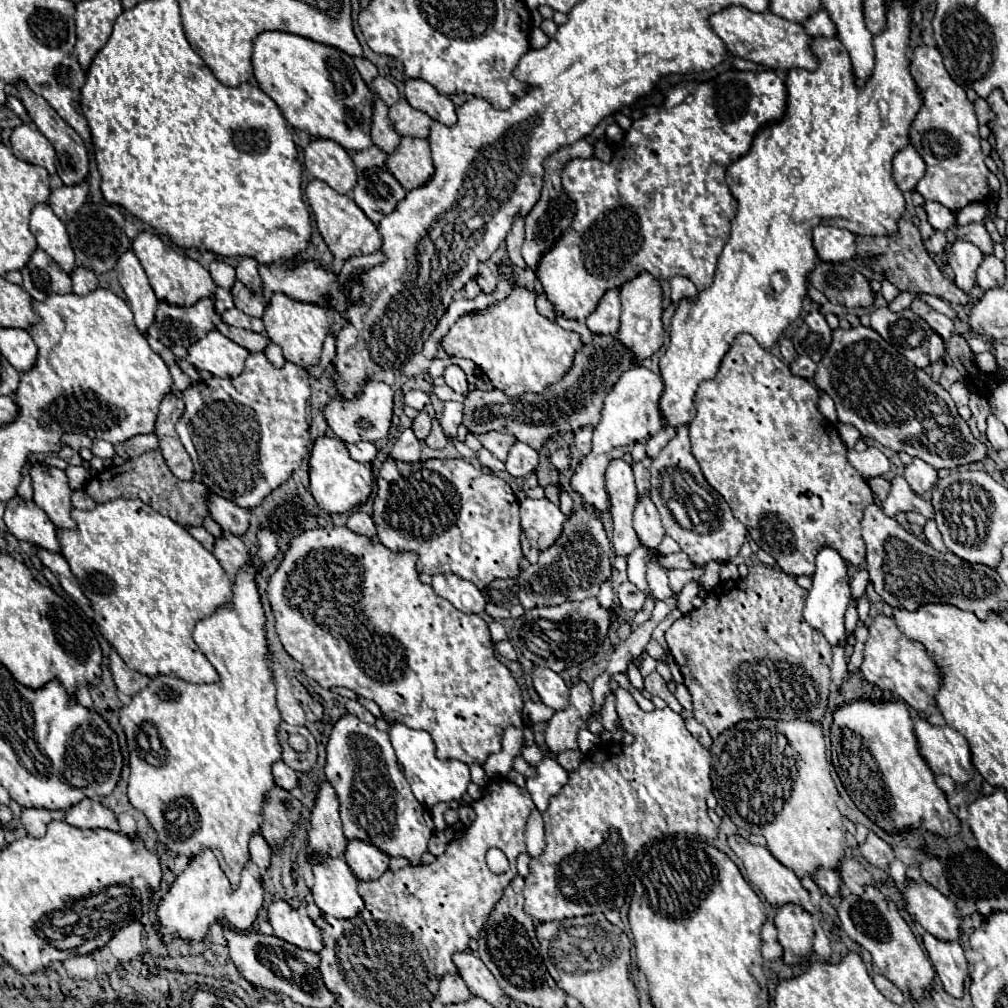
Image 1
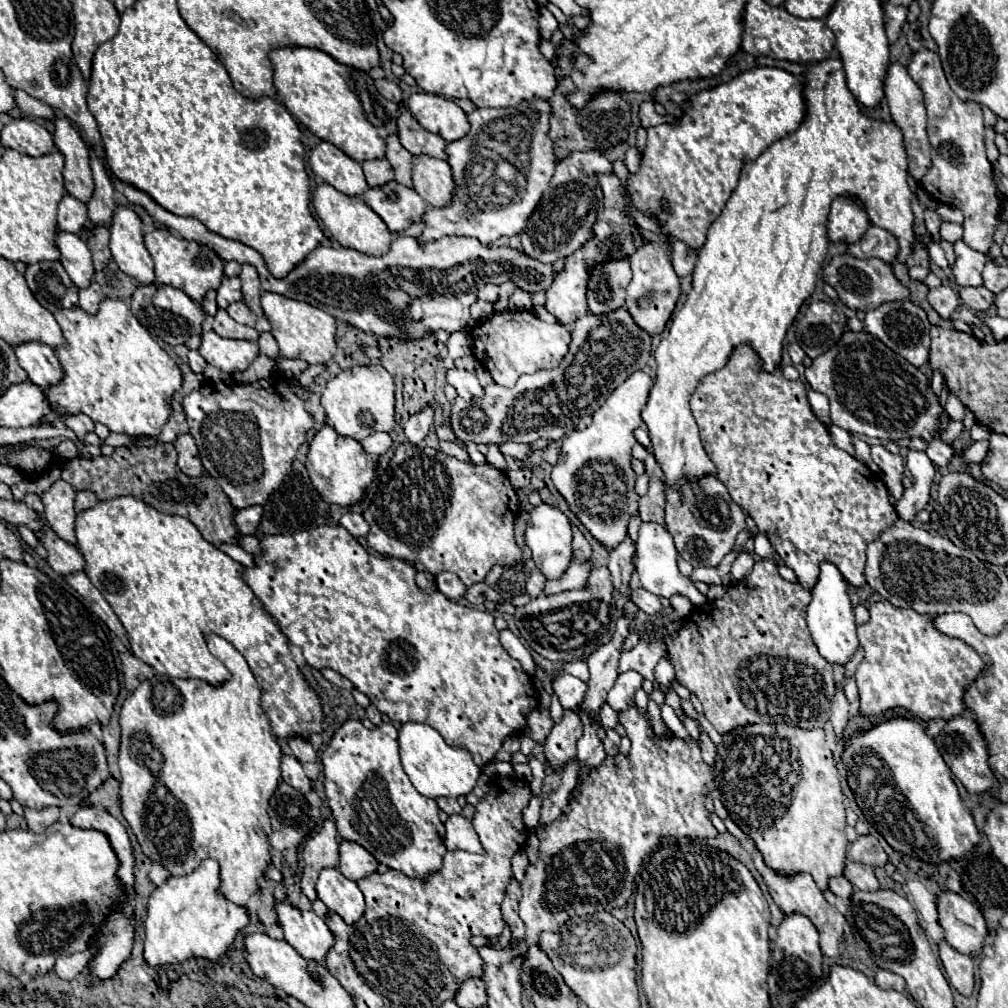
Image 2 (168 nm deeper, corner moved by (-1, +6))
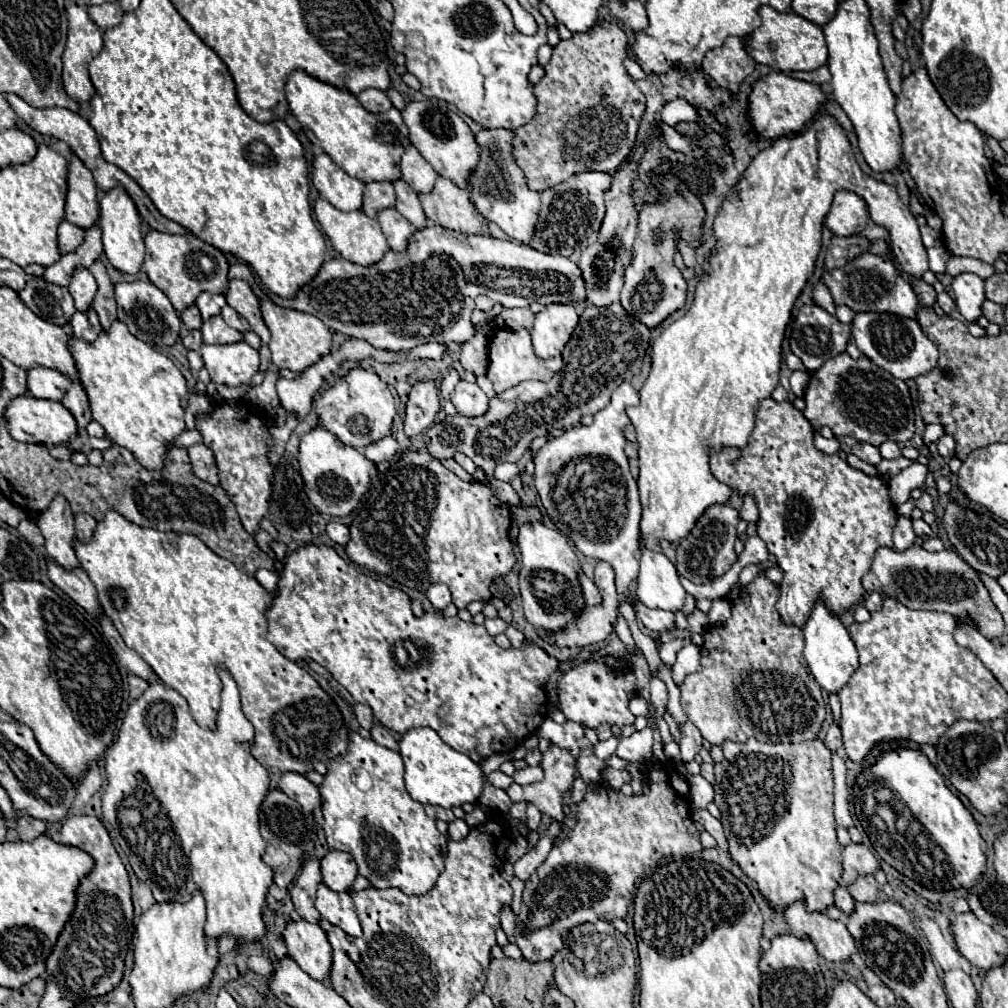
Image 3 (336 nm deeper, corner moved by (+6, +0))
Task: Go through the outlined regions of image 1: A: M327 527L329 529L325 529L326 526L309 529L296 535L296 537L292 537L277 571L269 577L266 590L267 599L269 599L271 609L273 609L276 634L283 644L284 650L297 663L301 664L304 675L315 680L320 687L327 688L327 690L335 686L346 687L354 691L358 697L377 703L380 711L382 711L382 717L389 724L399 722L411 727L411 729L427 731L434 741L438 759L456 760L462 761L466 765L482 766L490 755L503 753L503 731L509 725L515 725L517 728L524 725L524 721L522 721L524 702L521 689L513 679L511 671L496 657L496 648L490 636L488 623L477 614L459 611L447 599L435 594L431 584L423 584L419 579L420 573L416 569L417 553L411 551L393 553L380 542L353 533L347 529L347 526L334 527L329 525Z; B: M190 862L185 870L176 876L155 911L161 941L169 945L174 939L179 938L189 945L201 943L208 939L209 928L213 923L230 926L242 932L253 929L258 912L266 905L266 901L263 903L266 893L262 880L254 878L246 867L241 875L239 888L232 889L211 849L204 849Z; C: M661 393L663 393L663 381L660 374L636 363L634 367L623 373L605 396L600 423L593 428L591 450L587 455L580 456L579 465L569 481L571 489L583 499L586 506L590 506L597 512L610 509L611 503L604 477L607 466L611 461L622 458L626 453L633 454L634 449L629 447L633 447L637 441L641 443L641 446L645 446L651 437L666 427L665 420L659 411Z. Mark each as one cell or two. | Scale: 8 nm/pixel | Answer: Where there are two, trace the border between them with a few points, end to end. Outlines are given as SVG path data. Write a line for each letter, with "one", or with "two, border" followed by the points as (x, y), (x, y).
A: one
B: one
C: one

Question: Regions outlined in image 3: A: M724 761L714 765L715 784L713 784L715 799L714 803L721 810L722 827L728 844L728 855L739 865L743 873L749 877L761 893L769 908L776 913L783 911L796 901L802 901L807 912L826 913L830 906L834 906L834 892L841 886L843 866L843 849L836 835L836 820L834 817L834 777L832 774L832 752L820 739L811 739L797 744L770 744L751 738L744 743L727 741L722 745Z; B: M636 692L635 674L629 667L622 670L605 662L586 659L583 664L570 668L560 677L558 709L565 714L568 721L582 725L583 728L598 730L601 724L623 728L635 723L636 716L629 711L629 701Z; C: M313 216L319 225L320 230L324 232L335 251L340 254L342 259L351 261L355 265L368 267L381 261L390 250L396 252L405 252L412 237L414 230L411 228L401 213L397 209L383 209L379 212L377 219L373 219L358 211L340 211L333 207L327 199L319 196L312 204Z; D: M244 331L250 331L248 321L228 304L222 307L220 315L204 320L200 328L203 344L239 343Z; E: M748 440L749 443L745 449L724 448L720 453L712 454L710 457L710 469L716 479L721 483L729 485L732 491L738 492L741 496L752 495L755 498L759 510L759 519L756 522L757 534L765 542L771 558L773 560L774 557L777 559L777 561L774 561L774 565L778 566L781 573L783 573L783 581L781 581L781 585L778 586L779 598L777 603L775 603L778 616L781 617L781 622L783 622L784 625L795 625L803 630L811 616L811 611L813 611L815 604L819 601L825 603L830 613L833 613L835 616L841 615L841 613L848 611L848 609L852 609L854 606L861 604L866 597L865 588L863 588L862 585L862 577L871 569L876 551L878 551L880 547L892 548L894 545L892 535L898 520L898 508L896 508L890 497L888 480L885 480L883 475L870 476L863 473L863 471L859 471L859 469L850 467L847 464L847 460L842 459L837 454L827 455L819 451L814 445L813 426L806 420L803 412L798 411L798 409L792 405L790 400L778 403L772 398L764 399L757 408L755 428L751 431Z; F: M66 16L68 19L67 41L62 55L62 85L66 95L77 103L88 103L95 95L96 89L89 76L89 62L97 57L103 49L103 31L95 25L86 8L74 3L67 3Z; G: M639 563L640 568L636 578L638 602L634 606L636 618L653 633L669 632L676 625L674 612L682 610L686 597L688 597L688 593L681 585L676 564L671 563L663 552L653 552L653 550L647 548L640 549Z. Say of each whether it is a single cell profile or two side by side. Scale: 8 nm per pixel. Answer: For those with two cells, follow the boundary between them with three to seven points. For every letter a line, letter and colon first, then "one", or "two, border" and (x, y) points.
A: one
B: one
C: two, border (376, 219), (382, 234), (390, 249)
D: two, border (219, 316), (232, 328), (236, 328), (241, 333)
E: one
F: one
G: two, border (638, 602), (650, 608), (660, 608), (673, 612)

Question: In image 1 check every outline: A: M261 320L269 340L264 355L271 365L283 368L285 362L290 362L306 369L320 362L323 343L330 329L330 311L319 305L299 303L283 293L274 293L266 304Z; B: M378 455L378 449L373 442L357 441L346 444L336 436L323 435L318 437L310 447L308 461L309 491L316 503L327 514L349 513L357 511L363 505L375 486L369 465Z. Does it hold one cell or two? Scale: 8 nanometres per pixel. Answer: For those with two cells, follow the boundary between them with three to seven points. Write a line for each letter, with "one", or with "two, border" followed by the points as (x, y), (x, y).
A: two, border (269, 341), (274, 342), (281, 349), (282, 356), (286, 361)
B: two, border (346, 444), (348, 452), (355, 460), (368, 465)

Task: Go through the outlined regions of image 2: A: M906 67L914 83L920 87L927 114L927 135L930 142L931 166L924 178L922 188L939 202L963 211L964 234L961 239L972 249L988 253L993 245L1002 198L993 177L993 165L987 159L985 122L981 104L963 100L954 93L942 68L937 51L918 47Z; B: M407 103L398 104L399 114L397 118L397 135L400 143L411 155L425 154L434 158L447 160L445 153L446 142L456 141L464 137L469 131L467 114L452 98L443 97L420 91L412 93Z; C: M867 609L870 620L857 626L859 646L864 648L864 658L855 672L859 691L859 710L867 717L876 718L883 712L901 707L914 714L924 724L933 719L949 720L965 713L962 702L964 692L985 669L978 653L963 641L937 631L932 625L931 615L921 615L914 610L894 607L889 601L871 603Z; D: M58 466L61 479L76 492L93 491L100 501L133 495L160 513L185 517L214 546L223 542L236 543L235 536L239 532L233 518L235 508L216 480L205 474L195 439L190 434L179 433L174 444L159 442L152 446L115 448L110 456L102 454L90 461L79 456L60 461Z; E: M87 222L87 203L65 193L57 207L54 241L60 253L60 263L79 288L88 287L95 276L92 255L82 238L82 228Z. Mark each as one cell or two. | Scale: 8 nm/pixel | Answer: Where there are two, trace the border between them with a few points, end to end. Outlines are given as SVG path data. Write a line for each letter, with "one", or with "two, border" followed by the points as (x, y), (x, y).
A: one
B: two, border (407, 103), (407, 108), (422, 126), (439, 134), (447, 141)
C: one
D: two, border (174, 444), (176, 465), (189, 476), (193, 477), (204, 474)
E: two, border (57, 228), (59, 227), (62, 230), (68, 230), (81, 235)

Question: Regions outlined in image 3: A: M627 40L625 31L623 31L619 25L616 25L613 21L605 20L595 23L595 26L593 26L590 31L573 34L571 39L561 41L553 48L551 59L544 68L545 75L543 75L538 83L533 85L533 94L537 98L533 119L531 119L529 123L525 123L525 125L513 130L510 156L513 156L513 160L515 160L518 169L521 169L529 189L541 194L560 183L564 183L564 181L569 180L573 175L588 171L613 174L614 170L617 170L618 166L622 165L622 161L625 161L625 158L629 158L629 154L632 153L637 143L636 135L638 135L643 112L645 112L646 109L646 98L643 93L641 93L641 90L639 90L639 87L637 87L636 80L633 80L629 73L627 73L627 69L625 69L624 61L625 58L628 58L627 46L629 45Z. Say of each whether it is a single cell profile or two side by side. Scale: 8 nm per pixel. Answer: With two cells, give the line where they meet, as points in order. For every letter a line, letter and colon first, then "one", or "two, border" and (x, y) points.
A: one

